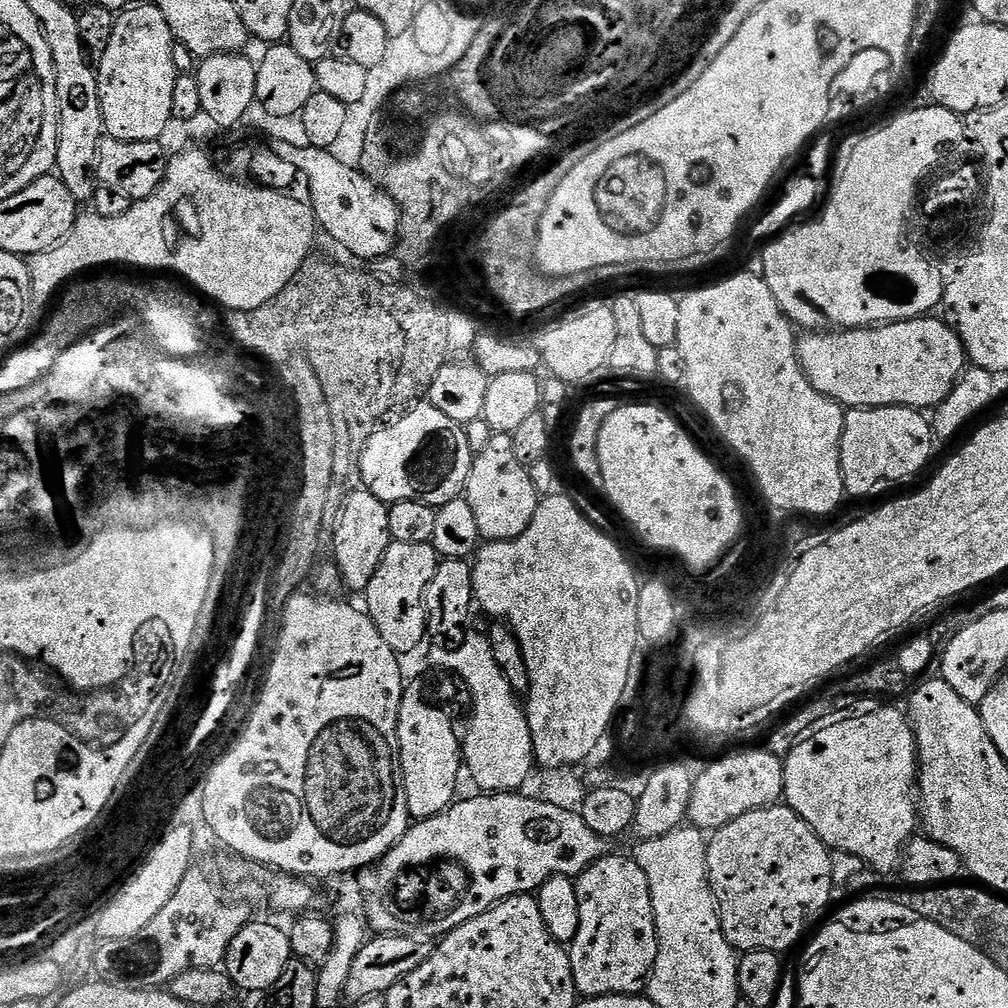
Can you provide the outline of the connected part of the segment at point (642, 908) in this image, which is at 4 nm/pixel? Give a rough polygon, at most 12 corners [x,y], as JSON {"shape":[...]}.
{"shape":[[631,855],[576,880],[581,997],[645,991],[658,958],[650,886]]}

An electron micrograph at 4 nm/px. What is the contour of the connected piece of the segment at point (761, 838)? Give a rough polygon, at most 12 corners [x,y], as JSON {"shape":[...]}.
{"shape":[[787,806],[716,829],[726,942],[784,954],[832,900],[830,849]]}

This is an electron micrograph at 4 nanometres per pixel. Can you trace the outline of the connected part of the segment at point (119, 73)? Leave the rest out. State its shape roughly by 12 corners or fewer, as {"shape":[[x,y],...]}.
{"shape":[[155,2],[116,16],[96,68],[105,133],[173,123],[172,31]]}

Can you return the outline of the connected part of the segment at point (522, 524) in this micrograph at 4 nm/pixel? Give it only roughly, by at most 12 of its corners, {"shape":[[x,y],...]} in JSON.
{"shape":[[493,432],[463,495],[484,542],[517,540],[542,499]]}

